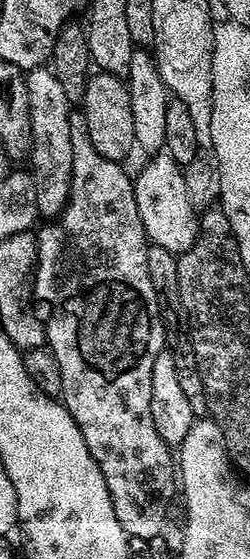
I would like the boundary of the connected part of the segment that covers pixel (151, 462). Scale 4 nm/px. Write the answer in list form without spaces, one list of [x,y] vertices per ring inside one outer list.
[[[74,113],[71,117],[71,149],[73,150],[73,172],[71,173],[71,193],[69,203],[56,219],[46,222],[36,232],[37,236],[37,271],[33,275],[33,294],[36,302],[49,306],[49,319],[45,323],[47,346],[52,351],[55,361],[59,361],[59,373],[63,377],[63,389],[60,400],[64,403],[71,417],[75,417],[75,425],[83,433],[83,441],[87,441],[87,449],[91,457],[103,469],[103,477],[107,481],[107,489],[111,493],[111,505],[115,505],[115,517],[119,525],[130,537],[156,539],[165,527],[165,518],[169,515],[169,506],[173,503],[173,491],[178,490],[179,479],[175,474],[175,455],[171,447],[159,437],[158,430],[151,419],[151,373],[155,359],[161,351],[166,350],[165,323],[162,319],[162,308],[158,304],[155,285],[151,285],[151,273],[147,273],[147,249],[150,242],[145,236],[143,221],[139,221],[139,209],[135,205],[135,189],[133,179],[124,171],[122,164],[115,159],[103,157],[103,153],[91,145],[91,137],[87,134],[87,121],[84,115]]]

